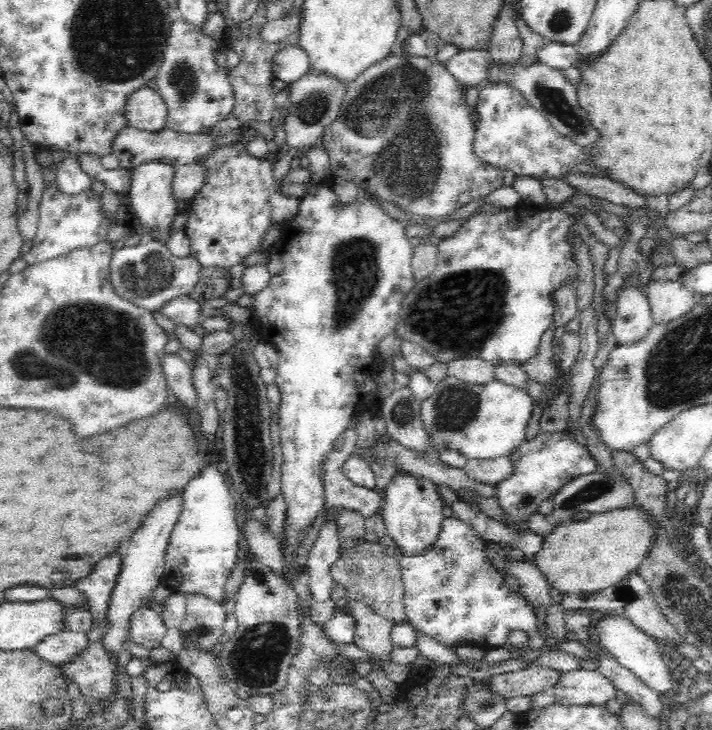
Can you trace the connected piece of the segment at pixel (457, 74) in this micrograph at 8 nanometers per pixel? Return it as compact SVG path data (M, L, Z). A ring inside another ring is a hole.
M462 49L443 65L463 87L478 89L490 80L493 66L483 49Z

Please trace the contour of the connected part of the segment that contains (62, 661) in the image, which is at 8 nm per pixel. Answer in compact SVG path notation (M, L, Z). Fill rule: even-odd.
M67 631L47 638L33 650L46 662L63 667L84 654L91 643L87 634Z

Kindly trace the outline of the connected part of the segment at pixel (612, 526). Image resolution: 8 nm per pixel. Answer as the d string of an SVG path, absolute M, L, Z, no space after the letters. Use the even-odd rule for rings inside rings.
M632 505L625 509L591 514L583 520L569 520L558 524L543 538L543 546L536 554L536 564L546 575L550 587L566 594L589 592L594 595L604 587L620 582L628 574L638 572L640 564L646 560L652 546L656 544L658 544L658 531L656 526L652 525L650 513L639 505Z

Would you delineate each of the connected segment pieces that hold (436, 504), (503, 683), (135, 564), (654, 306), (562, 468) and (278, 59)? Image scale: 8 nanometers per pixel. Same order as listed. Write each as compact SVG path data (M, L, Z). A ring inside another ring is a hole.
M397 473L385 491L386 498L381 506L384 535L394 542L397 554L401 557L414 560L424 556L438 540L445 519L442 515L445 505L437 492L437 486L426 479Z
M530 665L512 673L496 674L487 681L490 682L492 689L504 693L504 697L508 698L510 696L527 696L530 693L553 691L562 678L562 674L563 672L554 670L554 668Z
M170 490L164 498L160 498L152 508L150 514L146 514L140 520L140 526L132 532L128 540L128 548L124 552L122 568L116 582L116 588L112 592L111 602L111 628L102 644L114 657L121 647L125 634L129 632L129 616L142 604L150 601L150 592L160 585L165 568L165 558L168 552L168 544L175 529L176 522L180 518L184 498L182 490Z
M652 279L645 293L654 323L667 323L694 306L694 291L682 280Z
M568 429L553 433L539 431L534 438L524 441L509 455L516 465L516 472L497 485L497 501L512 519L518 520L527 520L530 514L538 510L542 500L553 498L568 482L585 474L592 474L600 468L598 459Z
M298 45L283 48L274 58L272 72L284 82L296 82L310 68L308 51Z

